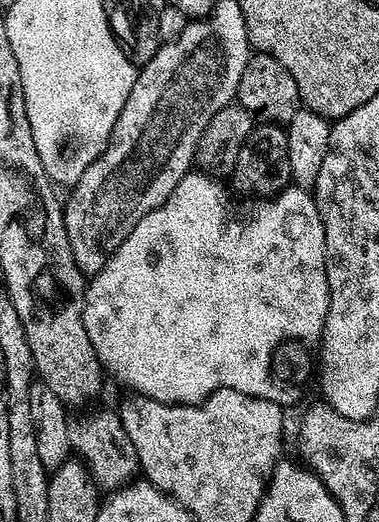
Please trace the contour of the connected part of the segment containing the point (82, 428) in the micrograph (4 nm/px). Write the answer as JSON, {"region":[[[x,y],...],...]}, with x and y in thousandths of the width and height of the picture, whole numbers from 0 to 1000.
{"region":[[[301,784],[261,785],[232,801],[190,799],[177,818],[190,864],[206,883],[230,895],[243,923],[264,941],[301,943],[359,921],[369,906],[361,858],[351,858],[351,843],[340,843],[340,828],[330,828],[330,812],[319,812]]]}

